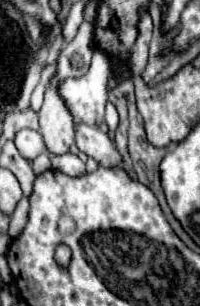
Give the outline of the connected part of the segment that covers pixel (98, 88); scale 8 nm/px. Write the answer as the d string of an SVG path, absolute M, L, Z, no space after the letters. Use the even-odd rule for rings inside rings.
M97 50L85 76L61 80L57 92L61 100L67 104L75 126L77 124L99 126L105 122L103 116L109 98L111 74L113 68L109 56Z

